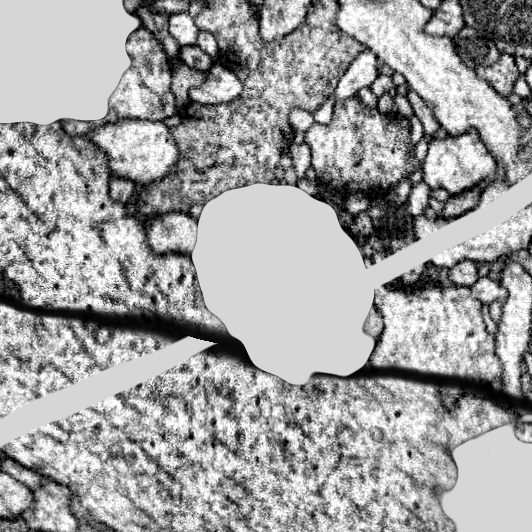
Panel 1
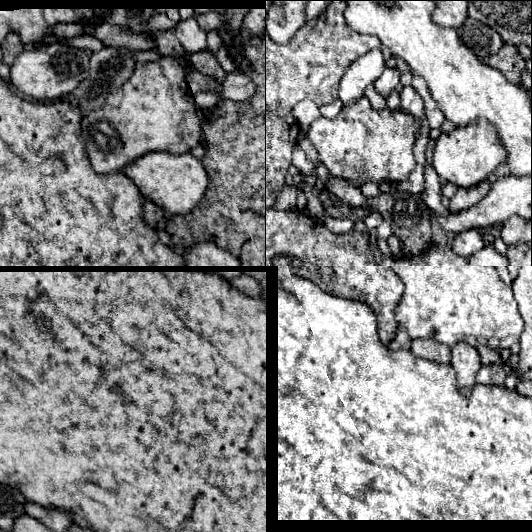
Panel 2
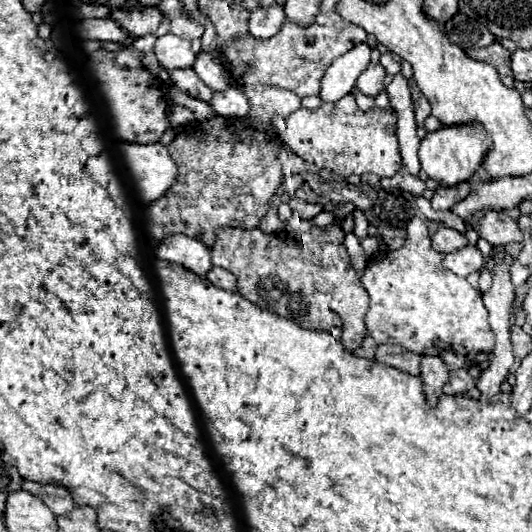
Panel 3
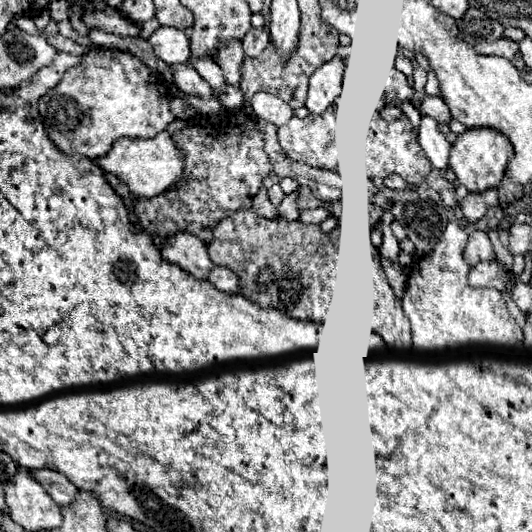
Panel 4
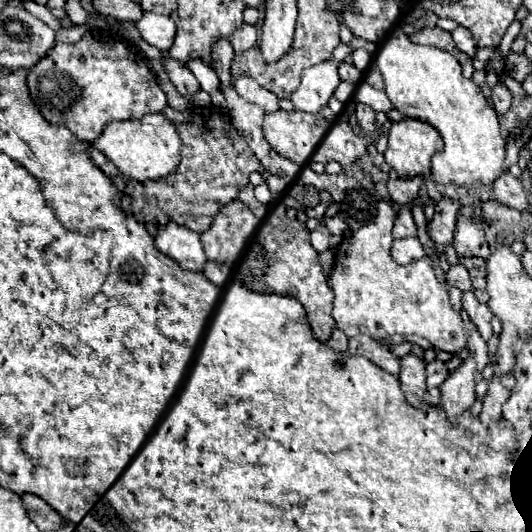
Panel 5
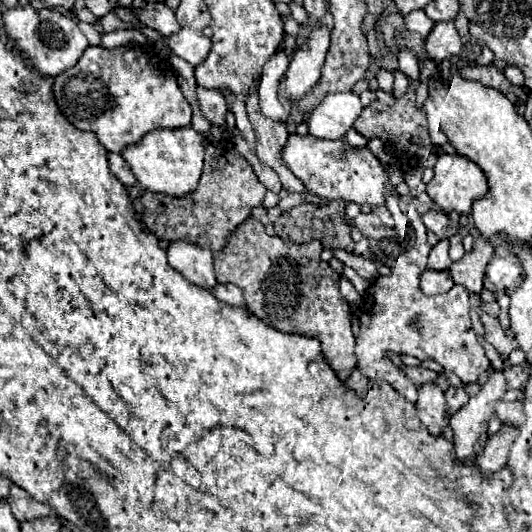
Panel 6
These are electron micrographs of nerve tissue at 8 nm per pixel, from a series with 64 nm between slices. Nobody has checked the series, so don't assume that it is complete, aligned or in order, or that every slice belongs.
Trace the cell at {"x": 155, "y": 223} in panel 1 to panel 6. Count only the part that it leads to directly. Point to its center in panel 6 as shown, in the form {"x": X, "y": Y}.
{"x": 195, "y": 264}

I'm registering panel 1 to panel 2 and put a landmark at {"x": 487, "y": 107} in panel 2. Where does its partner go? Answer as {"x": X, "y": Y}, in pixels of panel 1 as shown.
{"x": 480, "y": 117}

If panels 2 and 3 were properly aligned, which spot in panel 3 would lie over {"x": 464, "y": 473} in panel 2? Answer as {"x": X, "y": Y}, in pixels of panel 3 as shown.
{"x": 420, "y": 484}

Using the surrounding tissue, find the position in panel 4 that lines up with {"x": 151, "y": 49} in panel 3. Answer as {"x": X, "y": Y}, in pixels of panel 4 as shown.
{"x": 147, "y": 41}

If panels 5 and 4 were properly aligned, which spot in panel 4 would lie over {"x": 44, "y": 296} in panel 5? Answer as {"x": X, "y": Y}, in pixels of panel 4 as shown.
{"x": 37, "y": 299}

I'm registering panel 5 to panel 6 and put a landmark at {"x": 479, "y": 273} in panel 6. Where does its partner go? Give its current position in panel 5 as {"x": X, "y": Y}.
{"x": 447, "y": 239}

